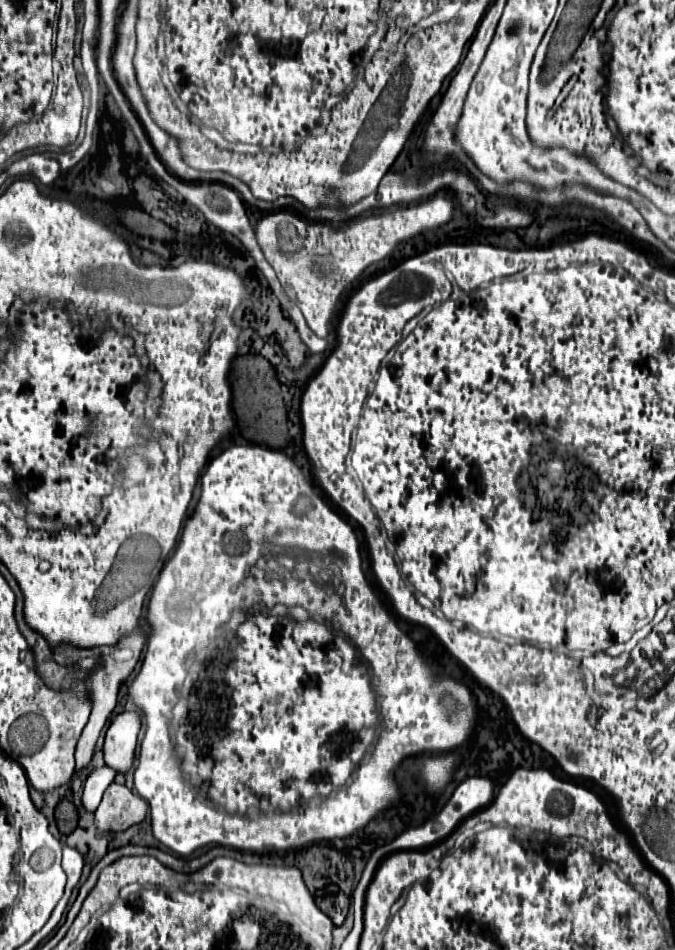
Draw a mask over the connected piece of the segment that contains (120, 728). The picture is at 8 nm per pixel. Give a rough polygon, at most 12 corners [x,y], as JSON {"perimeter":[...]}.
{"perimeter":[[122,712],[106,732],[106,766],[132,768],[138,712]]}

